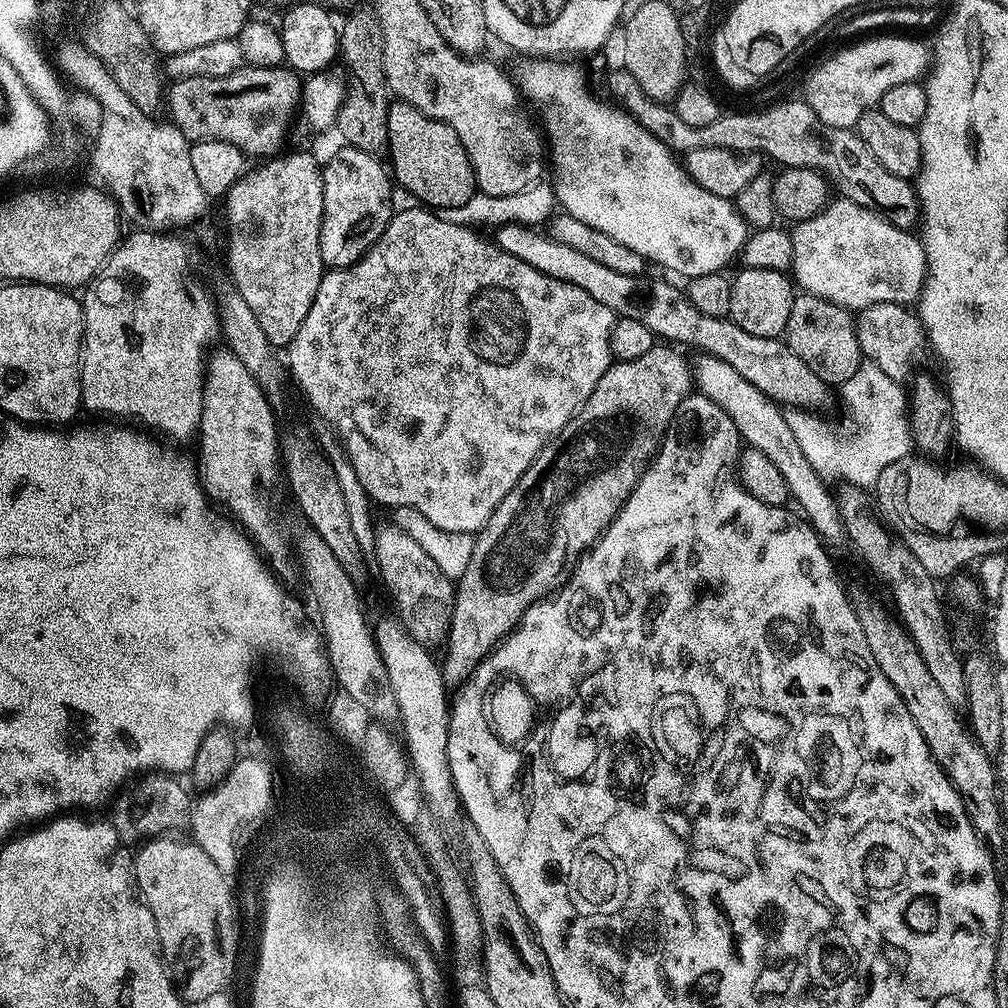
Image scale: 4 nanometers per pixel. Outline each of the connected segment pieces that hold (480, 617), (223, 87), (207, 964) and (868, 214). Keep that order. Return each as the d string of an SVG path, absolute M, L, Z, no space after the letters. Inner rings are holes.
M656 342L650 350L647 350L646 354L643 354L640 358L635 358L634 361L612 363L606 370L606 374L602 374L602 378L598 378L598 386L594 386L594 394L590 394L590 398L586 398L586 402L579 412L572 415L570 422L566 422L566 426L562 426L562 430L556 437L537 454L534 462L530 462L526 474L522 474L522 478L518 478L514 490L510 490L510 494L506 494L506 498L502 498L502 502L498 502L498 506L494 510L494 514L490 514L486 526L475 533L476 545L474 546L474 554L470 558L470 566L466 566L466 574L460 576L454 588L456 600L452 604L452 620L448 628L449 635L452 634L452 645L448 648L448 657L442 660L442 671L445 681L449 685L459 686L463 684L471 676L472 671L479 666L481 660L519 624L524 616L524 611L531 604L535 604L536 601L542 600L545 596L555 592L564 583L566 577L575 568L576 561L592 547L595 541L599 540L600 535L608 528L608 523L616 517L620 507L628 501L630 494L636 489L636 483L640 480L640 473L644 471L649 461L656 455L664 437L668 434L669 428L677 419L678 406L693 391L694 368L690 360L688 364L688 360L683 354L685 355L683 351L677 350L667 343Z
M245 66L222 78L194 76L175 81L166 94L166 110L172 114L171 123L190 142L226 140L243 149L249 157L266 158L279 146L301 95L301 77L287 67Z
M156 834L151 838L145 839L145 844L140 849L135 849L134 859L132 862L132 875L136 882L136 890L140 893L140 899L143 900L145 906L150 910L150 914L154 914L154 926L158 926L158 938L160 939L160 950L164 957L165 965L183 999L191 1002L200 999L210 998L212 994L224 992L231 982L232 975L236 972L236 943L239 942L240 936L236 933L236 920L238 921L238 908L234 903L234 888L228 885L229 877L222 870L218 870L218 866L214 866L214 862L210 862L206 850L202 850L191 839L175 840L172 834Z
M843 198L831 201L819 215L799 221L793 228L795 230L790 234L794 246L792 276L805 293L825 297L851 312L859 312L876 303L910 306L919 299L928 277L928 260L925 258L923 241L915 233L898 228L879 213Z

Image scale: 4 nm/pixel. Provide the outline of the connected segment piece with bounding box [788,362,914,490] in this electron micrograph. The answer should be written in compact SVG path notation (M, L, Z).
M871 362L861 363L854 378L843 381L839 388L844 399L841 420L827 420L800 410L797 416L788 416L788 425L798 446L802 446L802 454L806 454L806 462L814 466L824 481L841 480L844 484L853 484L856 487L853 489L868 490L875 486L886 466L913 451L910 400L900 389L903 388L901 381L882 374Z

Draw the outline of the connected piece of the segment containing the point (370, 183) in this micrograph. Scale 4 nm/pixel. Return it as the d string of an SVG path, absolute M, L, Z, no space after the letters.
M341 147L341 152L329 164L323 165L322 226L320 253L325 269L349 268L356 264L378 242L392 220L393 181L390 172L376 161L377 157L361 148Z

